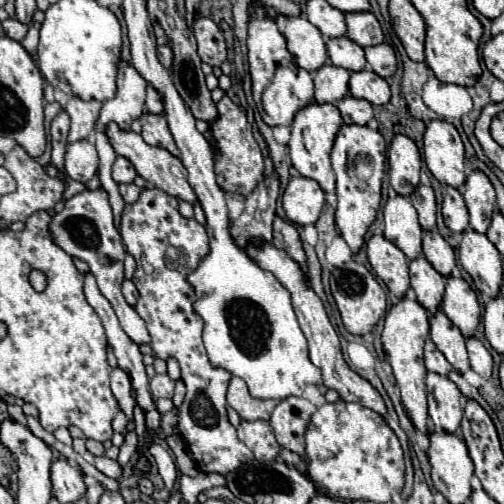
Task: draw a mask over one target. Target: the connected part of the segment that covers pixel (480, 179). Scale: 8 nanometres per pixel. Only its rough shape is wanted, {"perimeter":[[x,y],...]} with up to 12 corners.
{"perimeter":[[472,171],[460,193],[470,229],[486,233],[496,193],[484,173]]}

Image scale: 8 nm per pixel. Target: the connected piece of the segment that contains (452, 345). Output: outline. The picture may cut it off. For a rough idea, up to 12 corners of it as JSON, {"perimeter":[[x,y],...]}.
{"perimeter":[[442,311],[430,317],[430,339],[456,373],[470,369],[466,341]]}

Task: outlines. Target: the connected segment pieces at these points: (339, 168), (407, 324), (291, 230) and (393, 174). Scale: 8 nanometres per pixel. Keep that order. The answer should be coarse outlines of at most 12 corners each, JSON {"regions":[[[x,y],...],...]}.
{"regions":[[[342,125],[334,149],[336,227],[352,253],[376,219],[387,145]],[[414,299],[386,315],[382,343],[402,403],[430,433],[422,347],[428,315]],[[274,219],[274,245],[282,247],[308,275],[302,241],[292,223]],[[406,135],[388,147],[392,189],[410,197],[420,185],[420,151]]]}

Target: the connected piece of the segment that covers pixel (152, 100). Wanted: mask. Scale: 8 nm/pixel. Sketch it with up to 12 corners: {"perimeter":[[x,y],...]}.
{"perimeter":[[154,87],[146,89],[146,111],[164,113]]}

